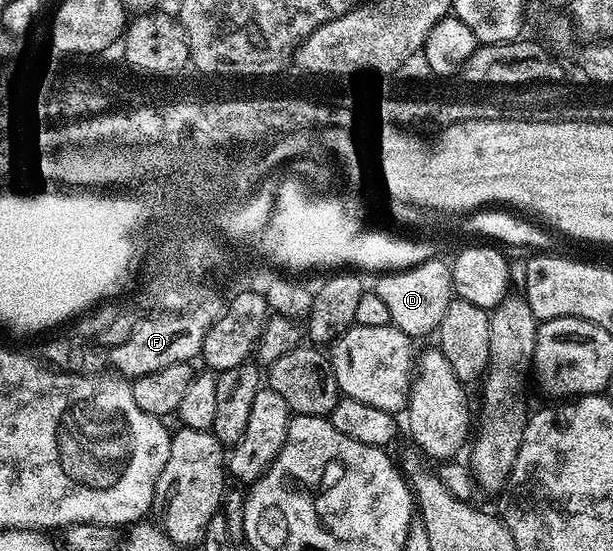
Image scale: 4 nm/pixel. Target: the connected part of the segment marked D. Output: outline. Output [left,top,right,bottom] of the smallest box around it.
[373,256,455,340]

